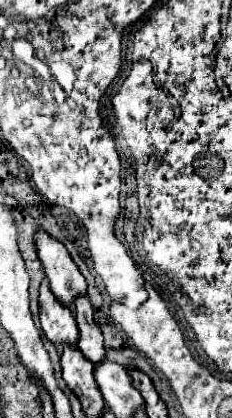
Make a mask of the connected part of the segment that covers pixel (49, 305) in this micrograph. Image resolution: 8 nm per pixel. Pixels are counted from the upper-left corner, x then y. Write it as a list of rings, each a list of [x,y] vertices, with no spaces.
[[[39,290],[39,306],[41,306],[41,328],[47,336],[47,340],[61,348],[65,344],[75,346],[79,340],[77,322],[73,318],[71,308],[57,302],[51,290]]]

